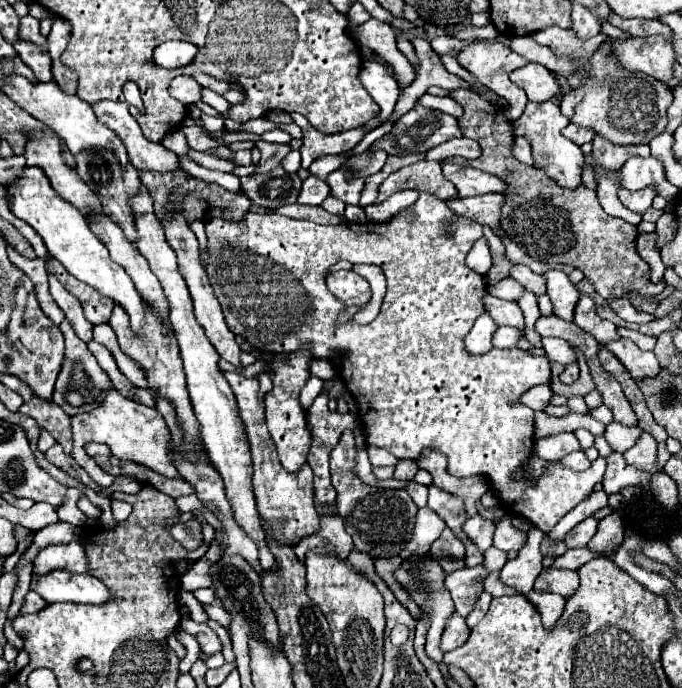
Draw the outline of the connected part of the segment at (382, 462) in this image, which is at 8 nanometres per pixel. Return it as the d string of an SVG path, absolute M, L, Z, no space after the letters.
M368 446L368 456L372 466L394 466L398 462L392 454L388 454L388 450L376 446Z

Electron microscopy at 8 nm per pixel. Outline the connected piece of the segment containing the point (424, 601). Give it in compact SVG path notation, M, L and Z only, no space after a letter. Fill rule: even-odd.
M408 558L402 562L402 566L396 570L396 580L408 590L410 598L428 612L430 620L432 620L432 626L428 630L428 638L426 638L426 654L428 658L432 658L436 664L440 664L443 660L443 652L440 652L440 638L442 638L442 632L444 632L444 626L446 626L446 620L450 618L452 610L454 610L454 602L444 586L444 578L446 578L446 572L438 566L438 562L434 562L432 558Z

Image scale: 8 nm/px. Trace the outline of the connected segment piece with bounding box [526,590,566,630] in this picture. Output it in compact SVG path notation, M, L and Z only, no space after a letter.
M534 590L530 594L526 594L526 596L538 608L538 612L542 616L542 624L552 630L552 626L558 622L560 614L564 612L564 602L566 600L562 596L558 596L558 594L550 594L550 592L536 594Z

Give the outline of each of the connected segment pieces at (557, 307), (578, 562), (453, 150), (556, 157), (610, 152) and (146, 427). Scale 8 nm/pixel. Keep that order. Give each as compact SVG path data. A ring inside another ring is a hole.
M562 270L546 272L546 280L548 280L548 296L552 300L554 314L570 322L574 318L574 308L576 302L580 300L580 292Z
M574 548L574 550L568 550L564 556L556 558L552 562L552 568L558 568L558 570L578 570L580 566L584 566L592 558L596 558L596 554L590 552L588 548Z
M452 138L432 150L426 152L426 160L436 160L436 162L444 162L450 156L462 156L462 158L478 158L482 154L480 144L472 138Z
M548 100L540 104L530 104L524 110L524 114L512 122L512 132L514 136L524 136L532 144L532 158L538 168L544 168L544 172L562 188L576 188L582 184L582 168L584 168L584 154L580 146L574 142L568 142L562 136L562 128L568 126L568 118L562 116L558 100Z
M594 136L592 140L592 158L596 162L596 166L608 170L608 172L618 172L620 166L624 166L624 162L630 156L650 156L650 148L648 146L614 146L612 142L608 142L602 136Z
M114 388L108 390L106 400L98 408L94 408L92 412L78 414L78 418L72 418L72 438L74 438L72 458L102 488L108 488L114 482L114 478L110 474L106 474L96 462L92 462L92 458L84 452L86 442L104 442L112 448L112 454L120 460L130 460L130 462L148 466L150 470L154 470L162 476L168 476L168 478L180 478L176 466L172 466L172 458L168 458L170 430L168 430L164 418L156 412L156 408L148 408L140 402L126 400Z

